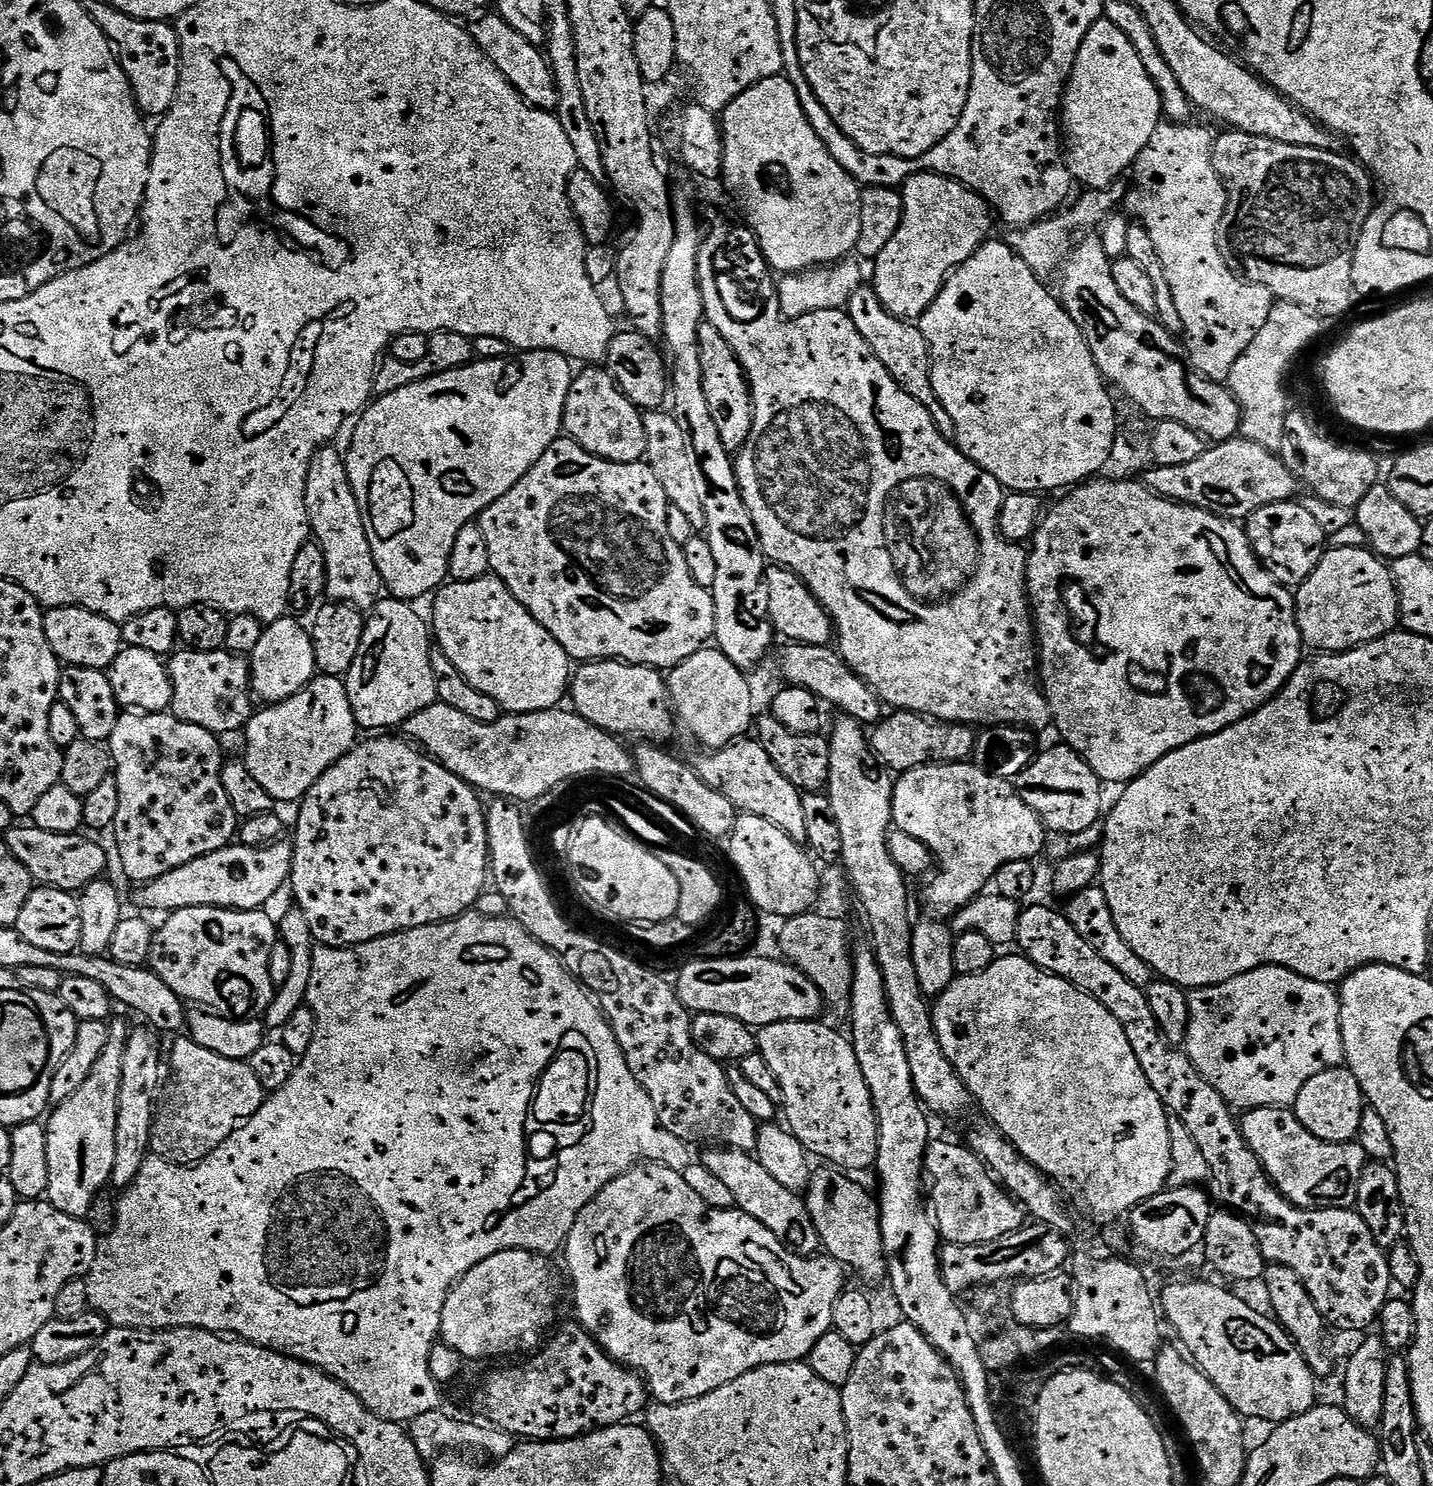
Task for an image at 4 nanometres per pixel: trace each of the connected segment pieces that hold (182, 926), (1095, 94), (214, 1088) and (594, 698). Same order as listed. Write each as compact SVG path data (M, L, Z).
M183 908L177 912L171 913L167 917L168 920L161 928L155 929L152 938L152 955L150 957L150 968L153 972L156 972L158 977L162 978L162 981L166 982L166 985L170 986L171 990L174 990L174 994L180 996L184 1002L189 1005L192 1004L204 1004L205 1009L211 1010L215 1015L227 1016L234 1020L251 1020L253 1018L260 1018L265 1015L270 1006L270 1002L276 996L277 985L272 980L270 974L270 958L272 957L272 951L274 946L278 943L278 924L275 919L271 920L267 916L267 911L257 910L254 912L239 912L233 908Z
M1107 18L1094 22L1086 38L1082 38L1078 58L1072 67L1072 76L1062 97L1062 143L1073 181L1080 183L1081 180L1083 187L1088 190L1113 187L1117 183L1116 179L1127 168L1129 171L1135 165L1146 142L1150 142L1160 123L1160 91L1142 64L1138 50L1134 50L1134 42L1130 42L1130 38Z
M190 1036L177 1037L172 1048L172 1076L166 1086L163 1102L157 1107L152 1122L149 1151L174 1164L194 1165L216 1149L240 1124L249 1120L264 1105L266 1093L258 1076L247 1061L223 1058L204 1046L198 1046Z
M593 660L581 663L570 681L571 700L571 707L579 716L586 718L586 722L611 732L617 738L640 736L636 738L644 742L668 742L664 740L672 736L674 709L668 695L667 679L647 664L627 664L625 660Z

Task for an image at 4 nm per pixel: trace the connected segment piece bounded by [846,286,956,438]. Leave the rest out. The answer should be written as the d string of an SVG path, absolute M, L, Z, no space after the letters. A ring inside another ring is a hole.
M863 286L854 293L847 304L846 311L848 317L854 322L854 326L858 326L862 338L866 338L866 342L882 362L882 366L886 366L888 373L915 400L920 400L928 407L928 411L932 413L934 422L940 428L943 436L955 437L954 418L950 418L950 414L946 414L946 410L936 399L932 389L932 351L928 348L926 338L919 326L892 316L880 301L875 288L871 286Z

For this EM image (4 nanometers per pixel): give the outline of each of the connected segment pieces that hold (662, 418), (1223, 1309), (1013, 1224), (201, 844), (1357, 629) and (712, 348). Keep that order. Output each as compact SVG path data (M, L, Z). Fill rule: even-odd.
M648 410L643 413L643 418L648 443L646 460L660 475L671 507L683 510L692 524L703 525L704 500L710 494L710 485L704 477L703 463L692 445L691 432L668 410Z
M1200 1280L1168 1284L1162 1296L1162 1312L1188 1347L1187 1355L1207 1373L1241 1417L1283 1422L1317 1407L1317 1373L1312 1365L1276 1319L1263 1316L1242 1297Z
M936 1138L928 1146L926 1170L930 1180L932 1176L930 1204L941 1237L949 1244L985 1244L1011 1237L1011 1232L1018 1231L1026 1221L1024 1208L1005 1191L988 1165L971 1148L960 1144Z
M135 710L121 711L118 722L114 726L114 734L106 742L112 749L114 775L118 782L118 814L114 818L112 828L116 832L116 852L120 855L120 864L130 879L137 885L148 883L154 878L162 878L162 874L170 874L178 866L186 866L194 858L202 858L219 848L229 847L238 832L238 817L230 798L226 796L226 786L222 786L221 774L224 772L226 755L220 749L221 737L217 733L206 730L202 726L194 726L190 722L182 722L171 711L167 712L137 712Z
M1364 546L1329 547L1316 569L1295 589L1294 599L1300 637L1309 649L1316 648L1312 650L1320 654L1348 652L1360 644L1369 644L1372 640L1397 631L1400 624L1400 594L1391 567Z
M707 322L700 325L700 348L703 354L704 389L706 402L710 402L710 414L714 414L714 424L718 426L718 434L728 453L739 453L752 433L752 390L749 380L730 342L726 342L726 338L722 338L722 334L718 334L718 330Z

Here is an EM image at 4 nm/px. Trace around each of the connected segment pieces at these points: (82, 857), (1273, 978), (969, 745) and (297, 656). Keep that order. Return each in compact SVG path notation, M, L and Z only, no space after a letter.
M13 826L3 833L3 843L7 844L10 854L30 870L33 881L37 885L49 888L61 888L64 892L79 893L90 882L101 879L105 875L104 867L108 864L108 856L104 848L91 835L60 835L50 830L35 826L19 828Z
M1267 964L1237 980L1188 992L1189 1032L1186 1051L1192 1064L1236 1110L1253 1108L1291 1109L1302 1086L1331 1068L1345 1063L1340 998L1331 984L1302 978L1289 968Z
M903 710L888 715L871 729L870 739L880 763L891 768L893 773L909 772L923 764L958 764L975 753L978 732L971 724L951 724L949 720L933 720L920 712Z
M285 618L271 621L265 627L258 646L250 654L252 665L252 690L257 697L260 696L268 704L281 704L286 698L298 694L317 675L316 659L314 658L314 642L312 633L307 627L304 628L296 620Z

